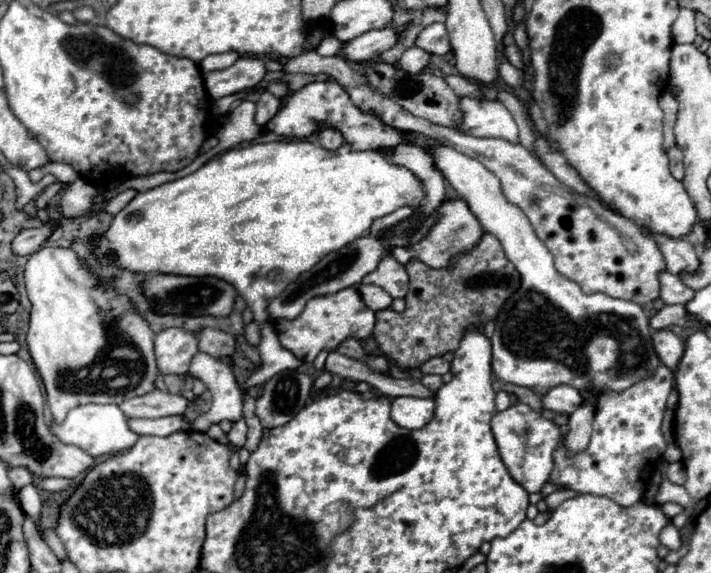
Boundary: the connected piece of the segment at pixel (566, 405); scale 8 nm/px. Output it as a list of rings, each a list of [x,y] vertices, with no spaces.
[[[562,384],[562,386],[550,388],[546,392],[546,396],[542,396],[542,402],[544,402],[546,410],[572,414],[580,404],[584,404],[584,396],[576,388]]]

